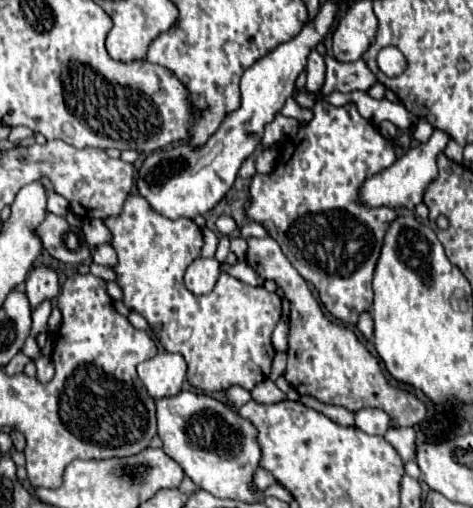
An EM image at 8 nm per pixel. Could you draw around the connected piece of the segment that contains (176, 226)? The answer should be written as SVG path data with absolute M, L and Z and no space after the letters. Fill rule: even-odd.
M133 192L123 206L121 216L107 218L107 228L113 234L113 248L117 250L119 264L115 266L117 284L123 290L123 302L131 310L139 312L151 326L153 334L161 340L167 352L177 352L185 358L189 366L187 380L191 386L201 388L205 392L225 390L233 384L253 390L255 384L263 382L271 371L271 360L275 356L271 344L271 332L281 320L281 298L275 292L267 292L263 286L249 286L241 280L231 276L219 276L213 290L203 296L195 296L193 292L185 290L183 274L185 268L199 258L201 252L201 230L189 218L169 220L157 214L149 202ZM161 254L167 254L167 260L161 260Z

